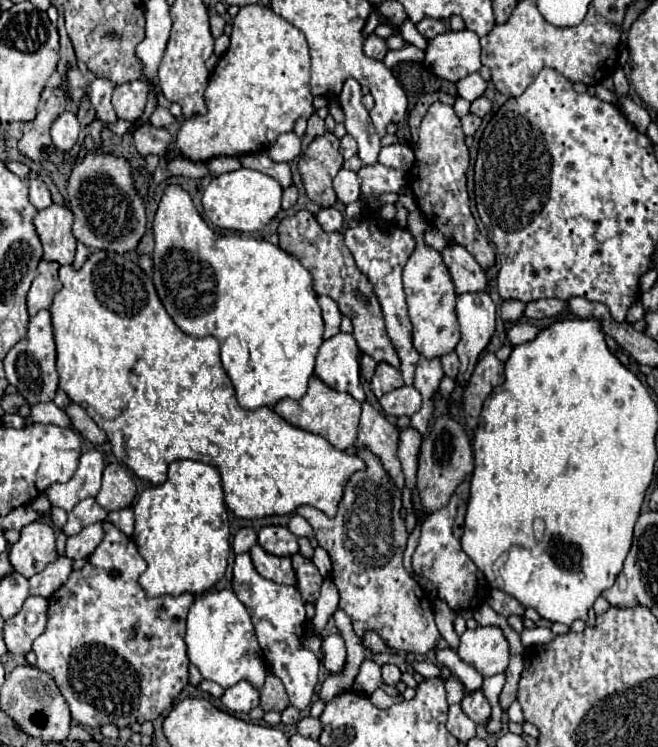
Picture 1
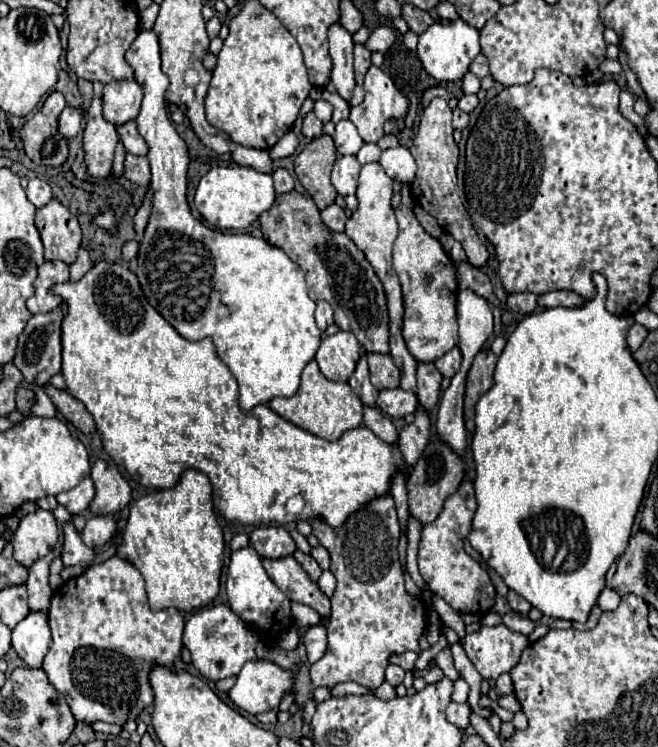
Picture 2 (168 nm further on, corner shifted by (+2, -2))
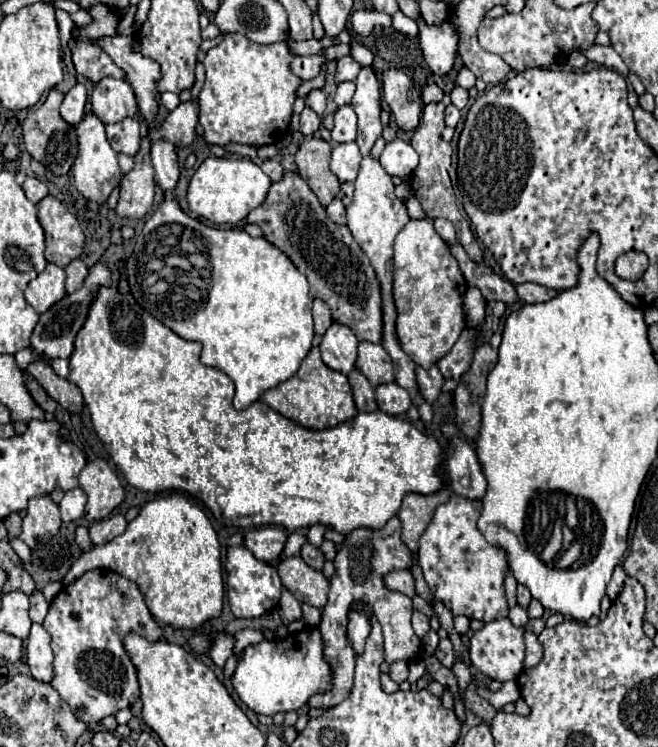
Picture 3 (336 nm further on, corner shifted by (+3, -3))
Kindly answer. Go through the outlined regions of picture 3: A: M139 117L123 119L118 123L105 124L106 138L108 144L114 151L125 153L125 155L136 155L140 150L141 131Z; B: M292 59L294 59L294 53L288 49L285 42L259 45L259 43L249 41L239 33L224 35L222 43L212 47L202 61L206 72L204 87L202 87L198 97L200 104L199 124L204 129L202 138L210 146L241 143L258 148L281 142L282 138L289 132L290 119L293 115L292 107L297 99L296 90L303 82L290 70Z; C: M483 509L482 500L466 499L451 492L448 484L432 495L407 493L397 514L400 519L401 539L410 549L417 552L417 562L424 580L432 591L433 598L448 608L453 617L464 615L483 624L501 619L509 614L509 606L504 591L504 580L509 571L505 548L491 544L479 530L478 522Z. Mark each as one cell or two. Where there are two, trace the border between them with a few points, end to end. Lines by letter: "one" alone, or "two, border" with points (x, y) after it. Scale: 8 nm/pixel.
A: one
B: one
C: two, border (451, 492), (448, 498), (433, 511), (431, 519), (419, 536), (417, 551)

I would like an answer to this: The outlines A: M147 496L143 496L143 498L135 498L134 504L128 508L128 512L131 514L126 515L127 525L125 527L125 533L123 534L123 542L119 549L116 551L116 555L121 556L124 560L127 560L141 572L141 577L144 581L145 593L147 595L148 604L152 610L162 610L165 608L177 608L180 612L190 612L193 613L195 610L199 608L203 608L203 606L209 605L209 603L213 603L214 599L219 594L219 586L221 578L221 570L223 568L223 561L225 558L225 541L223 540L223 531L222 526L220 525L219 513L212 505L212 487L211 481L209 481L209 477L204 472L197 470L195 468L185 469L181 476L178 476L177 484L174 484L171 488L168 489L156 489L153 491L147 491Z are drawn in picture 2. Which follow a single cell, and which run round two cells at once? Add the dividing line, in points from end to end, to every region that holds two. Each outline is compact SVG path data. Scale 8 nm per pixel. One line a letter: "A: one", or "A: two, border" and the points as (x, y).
A: one

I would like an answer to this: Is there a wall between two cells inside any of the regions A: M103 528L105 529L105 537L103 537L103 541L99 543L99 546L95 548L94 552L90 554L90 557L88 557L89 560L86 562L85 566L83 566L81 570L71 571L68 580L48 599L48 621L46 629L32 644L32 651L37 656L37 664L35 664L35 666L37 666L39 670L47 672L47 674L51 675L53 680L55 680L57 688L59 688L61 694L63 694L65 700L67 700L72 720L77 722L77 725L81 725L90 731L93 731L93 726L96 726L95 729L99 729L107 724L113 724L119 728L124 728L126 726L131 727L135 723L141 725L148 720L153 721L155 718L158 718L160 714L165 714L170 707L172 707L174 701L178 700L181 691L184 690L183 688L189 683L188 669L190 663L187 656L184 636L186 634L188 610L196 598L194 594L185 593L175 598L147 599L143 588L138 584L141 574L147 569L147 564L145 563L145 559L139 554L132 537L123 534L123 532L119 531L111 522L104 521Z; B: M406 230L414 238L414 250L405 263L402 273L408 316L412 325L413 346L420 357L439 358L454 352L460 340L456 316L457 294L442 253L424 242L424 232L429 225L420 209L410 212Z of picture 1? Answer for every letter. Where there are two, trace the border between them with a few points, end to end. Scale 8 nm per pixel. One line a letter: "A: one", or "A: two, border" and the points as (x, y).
A: one
B: one

